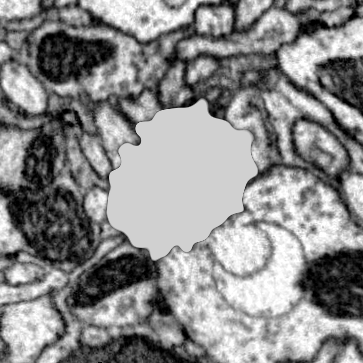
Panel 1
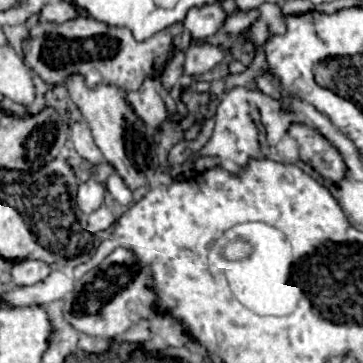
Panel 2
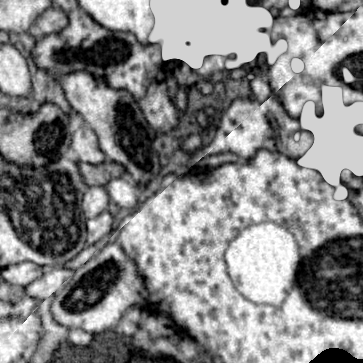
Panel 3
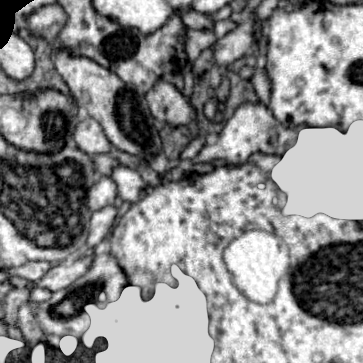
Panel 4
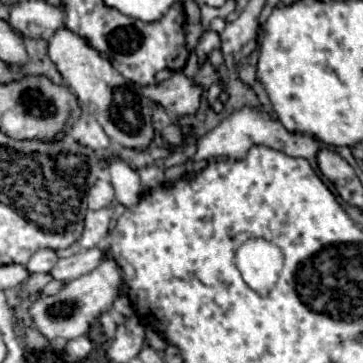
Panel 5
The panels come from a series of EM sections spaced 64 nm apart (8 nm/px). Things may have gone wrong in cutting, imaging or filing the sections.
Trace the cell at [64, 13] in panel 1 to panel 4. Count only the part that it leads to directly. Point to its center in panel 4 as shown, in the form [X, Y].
[47, 25]

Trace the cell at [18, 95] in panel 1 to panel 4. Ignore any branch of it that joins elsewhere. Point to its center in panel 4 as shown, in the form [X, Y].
[13, 53]

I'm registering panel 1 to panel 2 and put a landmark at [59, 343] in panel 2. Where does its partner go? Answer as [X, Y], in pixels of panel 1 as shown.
[57, 335]

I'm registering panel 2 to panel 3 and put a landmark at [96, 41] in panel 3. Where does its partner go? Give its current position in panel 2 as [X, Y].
[93, 34]

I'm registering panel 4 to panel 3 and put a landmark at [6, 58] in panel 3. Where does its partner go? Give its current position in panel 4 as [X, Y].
[14, 54]

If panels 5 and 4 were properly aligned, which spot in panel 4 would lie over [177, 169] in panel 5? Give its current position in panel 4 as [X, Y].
[178, 169]

